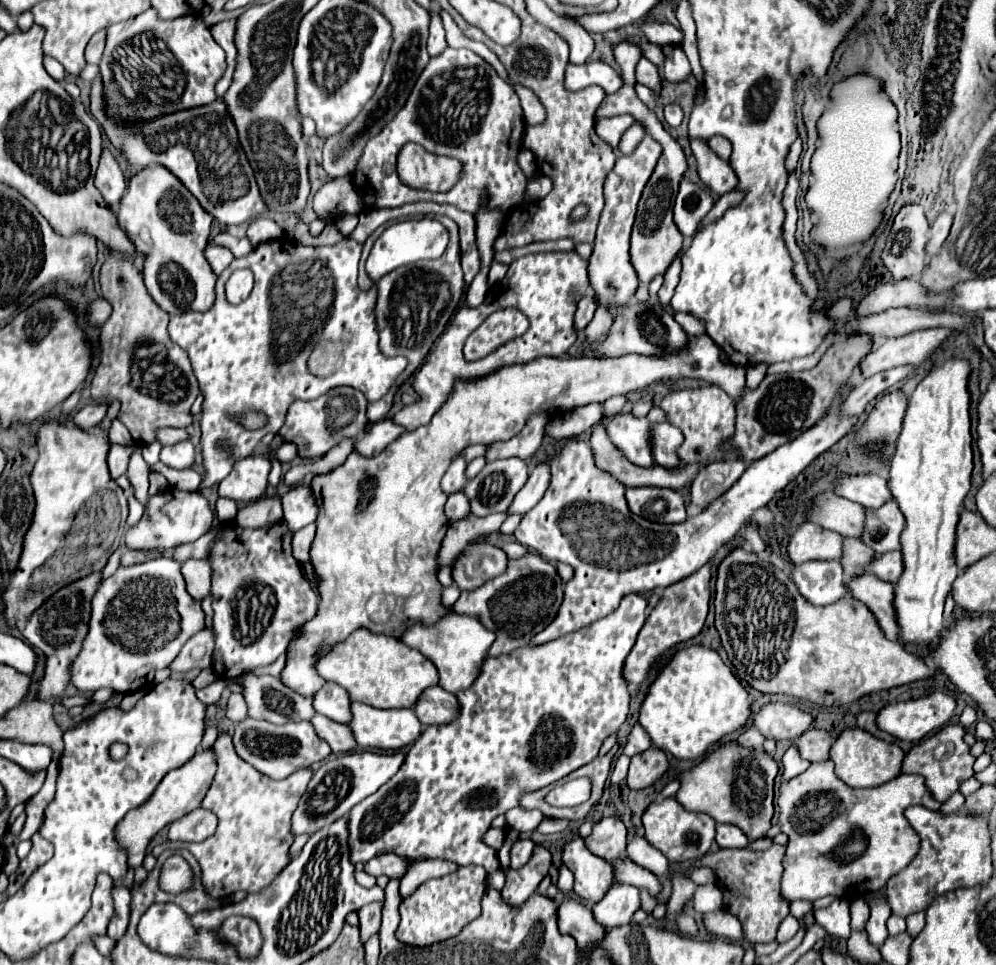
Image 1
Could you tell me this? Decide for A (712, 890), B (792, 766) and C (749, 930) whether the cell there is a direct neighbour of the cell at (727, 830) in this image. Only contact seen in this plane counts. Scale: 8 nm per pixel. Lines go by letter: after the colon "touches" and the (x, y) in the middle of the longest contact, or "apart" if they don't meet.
A: apart
B: apart
C: touches (733, 848)

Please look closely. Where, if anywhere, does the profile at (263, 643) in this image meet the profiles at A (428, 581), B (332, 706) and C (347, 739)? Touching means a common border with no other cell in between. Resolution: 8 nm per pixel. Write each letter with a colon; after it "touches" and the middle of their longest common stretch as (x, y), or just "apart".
A: touches (304, 621)
B: apart
C: apart

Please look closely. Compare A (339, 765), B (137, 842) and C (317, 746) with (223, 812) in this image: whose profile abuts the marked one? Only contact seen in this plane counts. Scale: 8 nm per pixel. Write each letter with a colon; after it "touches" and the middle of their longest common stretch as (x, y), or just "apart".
A: touches (297, 802)
B: touches (213, 776)
C: touches (260, 771)

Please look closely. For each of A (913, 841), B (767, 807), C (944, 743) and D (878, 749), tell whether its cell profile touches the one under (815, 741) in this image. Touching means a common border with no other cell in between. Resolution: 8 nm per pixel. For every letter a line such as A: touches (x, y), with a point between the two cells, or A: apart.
A: touches (820, 761)
B: apart
C: apart
D: touches (831, 748)

